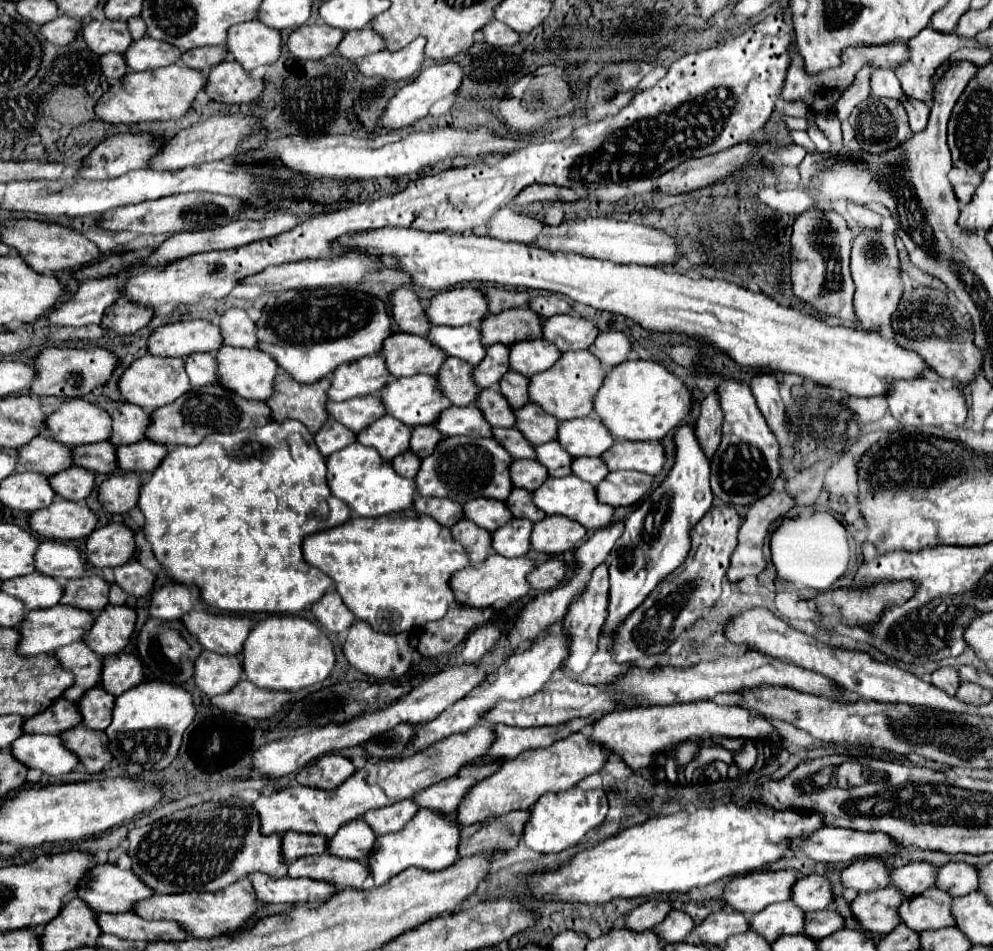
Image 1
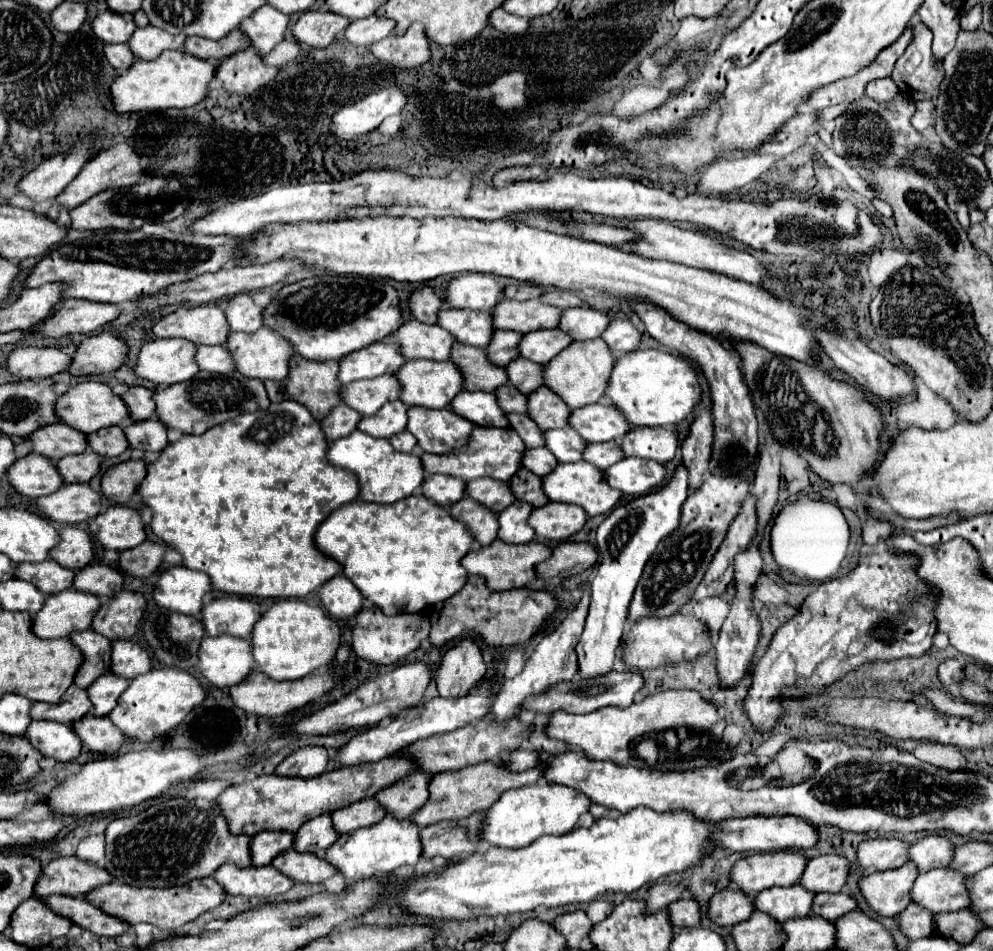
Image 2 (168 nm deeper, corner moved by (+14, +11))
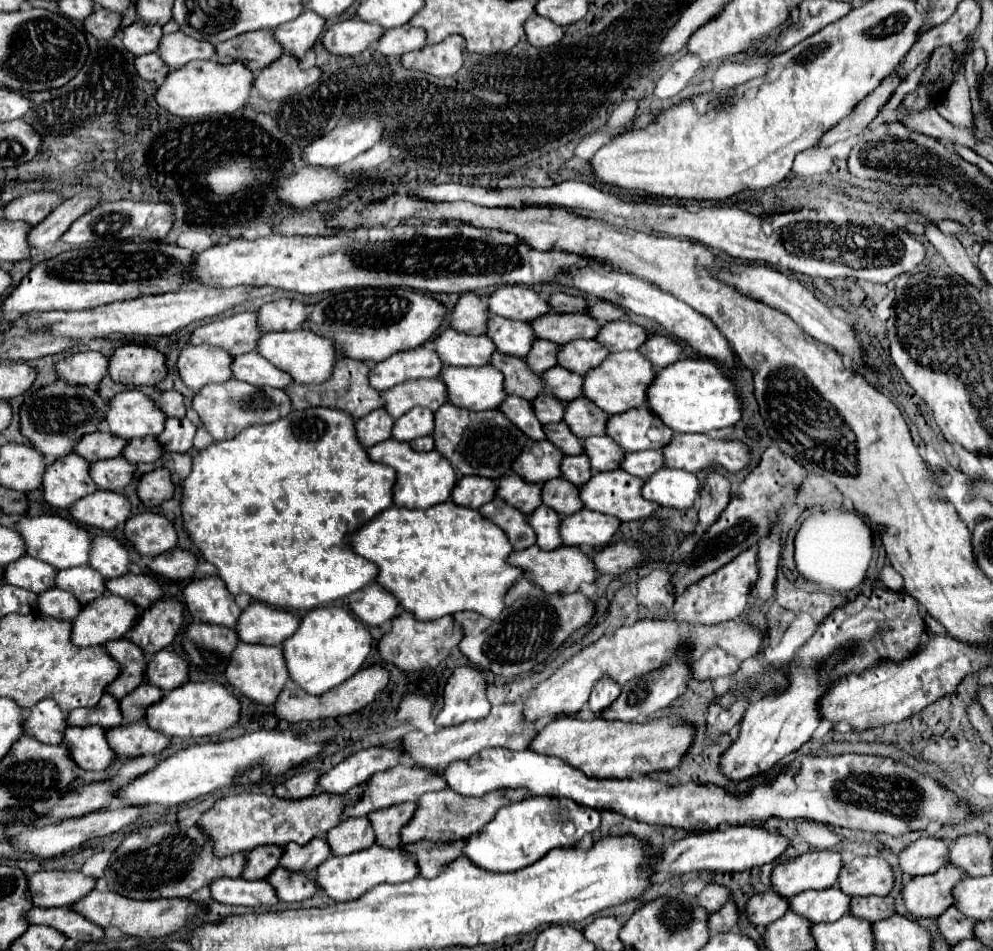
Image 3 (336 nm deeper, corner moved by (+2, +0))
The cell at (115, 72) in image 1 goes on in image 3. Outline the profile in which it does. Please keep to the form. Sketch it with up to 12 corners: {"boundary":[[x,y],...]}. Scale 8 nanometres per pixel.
{"boundary":[[158,53],[136,57],[142,79],[162,85],[170,73]]}

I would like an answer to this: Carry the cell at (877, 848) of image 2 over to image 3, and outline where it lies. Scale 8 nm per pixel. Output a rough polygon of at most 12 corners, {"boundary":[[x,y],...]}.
{"boundary":[[920,837],[900,853],[908,875],[948,865],[948,843]]}

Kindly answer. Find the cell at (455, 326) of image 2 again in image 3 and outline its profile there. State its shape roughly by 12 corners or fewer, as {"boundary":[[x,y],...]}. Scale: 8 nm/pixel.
{"boundary":[[490,317],[486,335],[498,351],[526,357],[530,323]]}

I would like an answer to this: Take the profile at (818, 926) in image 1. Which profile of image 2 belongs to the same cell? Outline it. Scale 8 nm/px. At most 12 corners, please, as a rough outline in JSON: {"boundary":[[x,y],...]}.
{"boundary":[[844,892],[816,894],[812,914],[828,922],[856,908]]}

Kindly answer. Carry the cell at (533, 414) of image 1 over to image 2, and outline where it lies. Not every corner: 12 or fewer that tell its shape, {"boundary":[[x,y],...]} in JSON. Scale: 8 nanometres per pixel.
{"boundary":[[548,388],[528,394],[528,416],[566,428],[570,408]]}

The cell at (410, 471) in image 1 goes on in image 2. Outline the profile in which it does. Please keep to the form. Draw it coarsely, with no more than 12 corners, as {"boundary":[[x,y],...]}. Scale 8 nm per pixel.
{"boundary":[[410,432],[390,438],[396,452],[414,452],[416,438]]}

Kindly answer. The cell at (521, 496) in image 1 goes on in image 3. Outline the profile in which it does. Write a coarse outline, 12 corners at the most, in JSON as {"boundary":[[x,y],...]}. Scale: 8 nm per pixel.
{"boundary":[[562,477],[544,483],[544,505],[568,517],[584,507],[580,487]]}

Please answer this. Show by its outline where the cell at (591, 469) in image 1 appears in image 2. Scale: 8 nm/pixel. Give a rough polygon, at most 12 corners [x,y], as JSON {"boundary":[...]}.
{"boundary":[[616,442],[586,444],[582,460],[604,470],[624,454]]}

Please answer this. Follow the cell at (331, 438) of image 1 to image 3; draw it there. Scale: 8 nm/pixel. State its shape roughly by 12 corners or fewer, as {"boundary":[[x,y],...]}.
{"boundary":[[376,409],[356,423],[358,439],[372,447],[390,439],[394,419]]}

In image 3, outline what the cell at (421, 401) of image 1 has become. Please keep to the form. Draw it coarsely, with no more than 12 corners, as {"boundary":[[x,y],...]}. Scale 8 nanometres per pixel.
{"boundary":[[444,367],[456,407],[496,409],[508,397],[496,367]]}

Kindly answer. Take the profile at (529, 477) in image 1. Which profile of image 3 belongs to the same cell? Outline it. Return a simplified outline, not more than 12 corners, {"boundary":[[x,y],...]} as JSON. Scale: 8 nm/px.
{"boundary":[[588,455],[566,457],[562,477],[586,483],[592,477]]}

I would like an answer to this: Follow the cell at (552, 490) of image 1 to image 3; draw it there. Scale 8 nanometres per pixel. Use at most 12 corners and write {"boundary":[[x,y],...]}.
{"boundary":[[624,469],[594,473],[580,485],[590,511],[644,521],[658,503],[642,497],[644,479]]}

